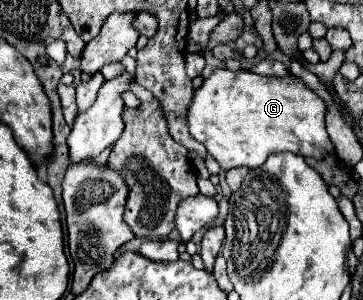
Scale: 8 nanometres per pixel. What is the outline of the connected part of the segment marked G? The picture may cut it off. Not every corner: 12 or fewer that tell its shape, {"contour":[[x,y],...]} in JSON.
{"contour":[[219,68],[191,136],[223,170],[333,152],[325,102],[299,78]]}

